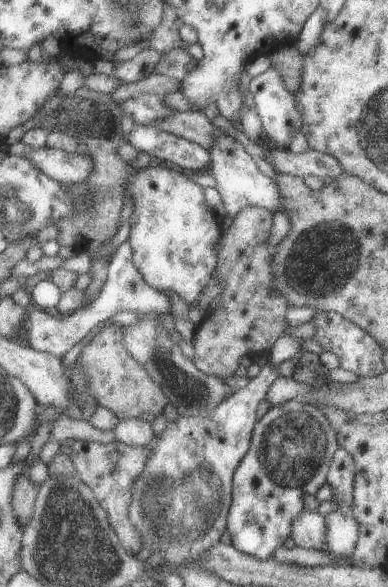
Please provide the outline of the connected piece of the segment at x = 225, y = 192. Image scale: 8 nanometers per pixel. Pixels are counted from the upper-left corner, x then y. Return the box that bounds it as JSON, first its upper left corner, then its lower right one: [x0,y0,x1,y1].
[209,134,281,218]

